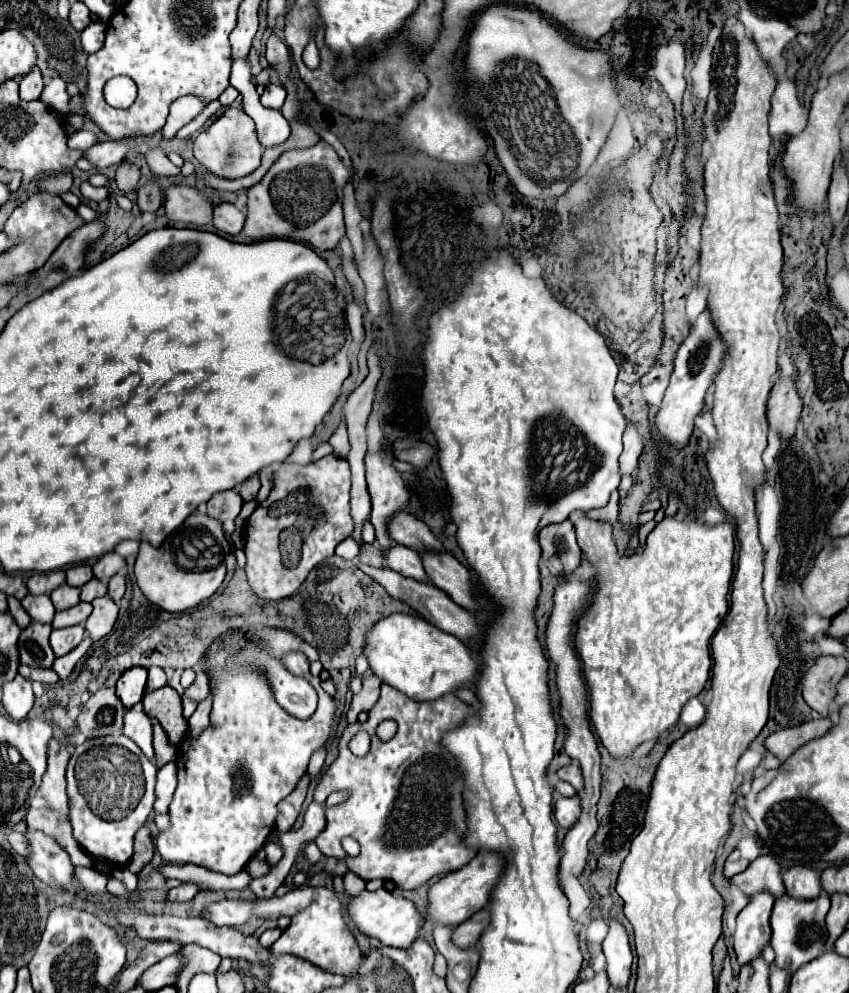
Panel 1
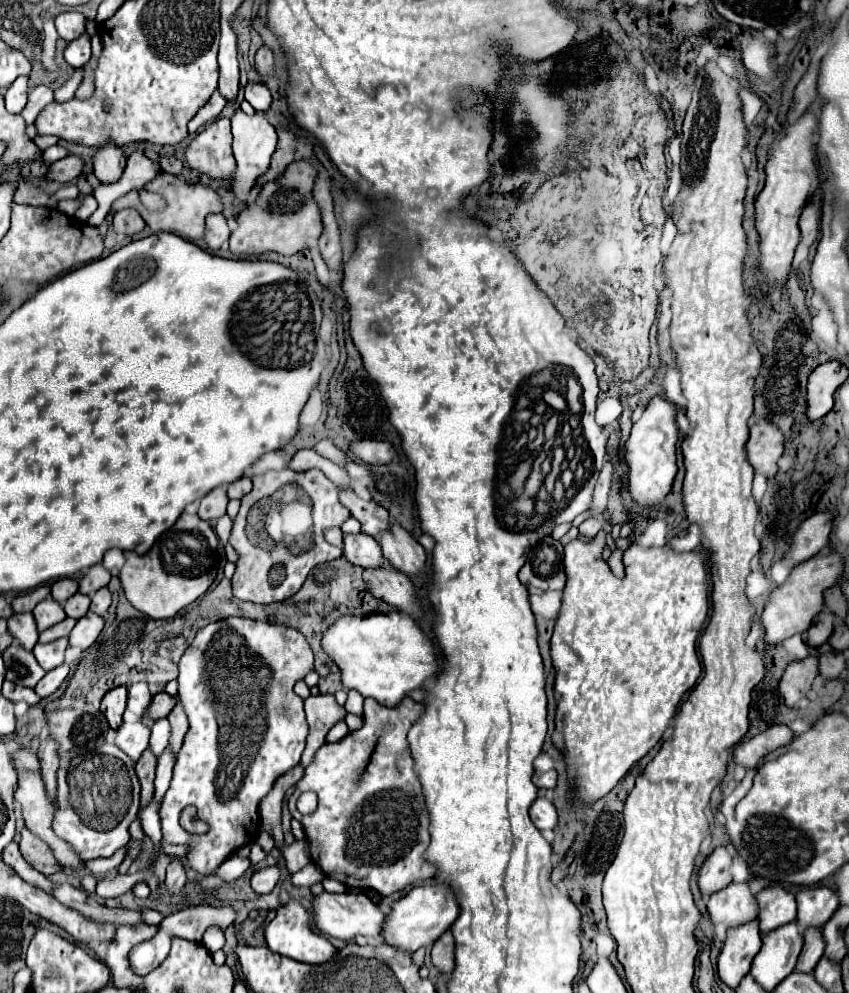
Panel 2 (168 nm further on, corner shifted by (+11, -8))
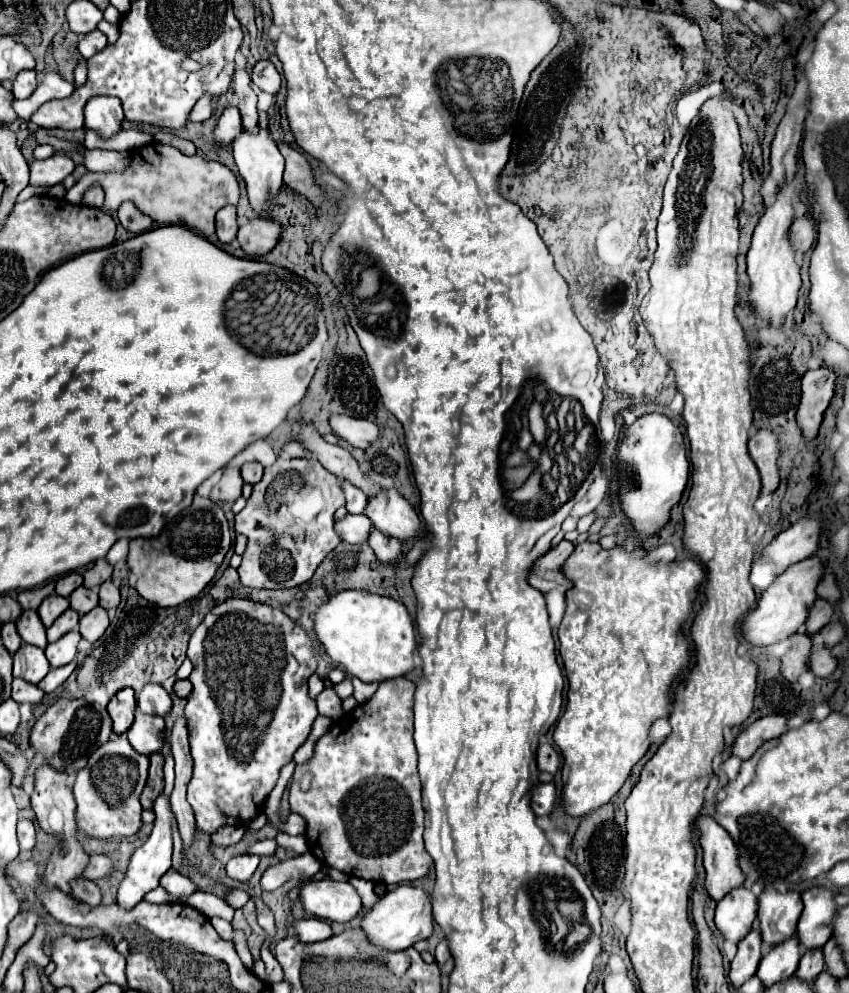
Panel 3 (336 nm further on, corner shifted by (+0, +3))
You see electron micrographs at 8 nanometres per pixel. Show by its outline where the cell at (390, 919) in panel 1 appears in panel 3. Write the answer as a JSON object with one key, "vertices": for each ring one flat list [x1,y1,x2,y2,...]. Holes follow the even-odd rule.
{"vertices":[[330,877,306,881,298,889,298,897,310,915,336,923,354,919,362,909,356,889,348,881,334,881]]}

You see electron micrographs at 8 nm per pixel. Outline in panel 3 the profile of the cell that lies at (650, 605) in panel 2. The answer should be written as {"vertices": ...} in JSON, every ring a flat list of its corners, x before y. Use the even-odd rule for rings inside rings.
{"vertices":[[580,543,574,547,572,555,564,561,562,565,562,573,566,579,570,579,574,583,574,587,566,593,566,613,562,617,562,623,558,627,558,639,560,639,560,655,564,661,564,671,566,671,566,679,568,679,568,705,566,711,562,713,562,717,556,723,554,729,554,743,560,749,562,755,562,799,560,799,560,807,564,809,566,815,572,817,582,817,602,805,606,805,624,785,624,781,630,775,630,769,644,757,644,753,648,751,648,729,652,725,654,719,660,717,668,717,668,709,670,709,670,685,676,681,676,677,688,667,690,661,690,647,688,641,682,635,682,623,686,621,686,617,692,611,692,601,694,601,694,593,698,589,698,585,704,581,704,567,694,561,694,559,682,559,682,561,672,561,668,565,652,565,646,561,646,557,632,557,626,549,622,547,614,547,610,551,604,551,598,543],[580,595,588,595,590,603,582,603]]}

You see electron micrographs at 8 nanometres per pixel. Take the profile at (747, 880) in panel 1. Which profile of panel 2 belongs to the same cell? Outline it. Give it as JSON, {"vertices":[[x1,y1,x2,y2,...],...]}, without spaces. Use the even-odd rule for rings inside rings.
{"vertices":[[731,882,727,888,709,896,707,910,713,924,723,922,727,928,731,928,757,918,759,902,747,882]]}

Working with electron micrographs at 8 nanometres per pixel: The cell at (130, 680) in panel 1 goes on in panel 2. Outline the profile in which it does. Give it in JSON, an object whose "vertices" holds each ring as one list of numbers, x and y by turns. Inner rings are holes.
{"vertices":[[117,686,113,690,109,690,103,700,101,700,101,710,107,716,107,722,111,724,111,728,119,728,121,726,121,716,127,704,127,688,125,686]]}

